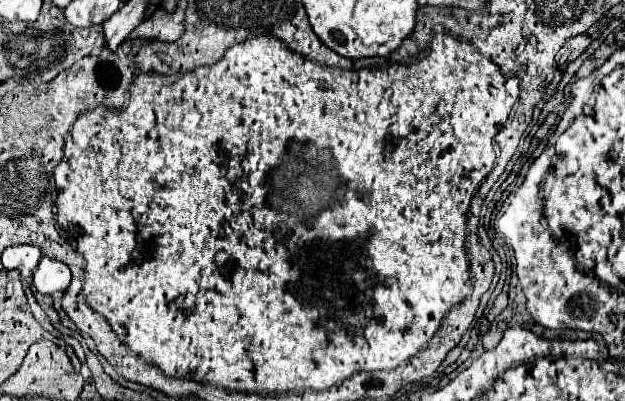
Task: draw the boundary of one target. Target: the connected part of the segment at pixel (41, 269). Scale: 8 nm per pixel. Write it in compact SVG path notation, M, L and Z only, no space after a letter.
M43 257L33 273L33 285L43 295L53 295L55 291L65 291L71 283L71 271L65 263Z

